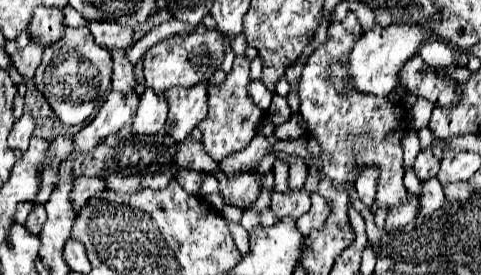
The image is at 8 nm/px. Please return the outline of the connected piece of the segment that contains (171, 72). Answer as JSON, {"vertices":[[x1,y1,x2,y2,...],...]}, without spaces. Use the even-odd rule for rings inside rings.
{"vertices":[[197,30,191,34,173,34,161,40,159,44,151,46,143,56,143,74,145,74,145,86,153,88,155,92,165,92,171,86,183,86,191,88,197,82,207,82,213,72,223,62,223,40,227,40,235,54,243,54,247,48,245,34,237,34,233,38,225,38,215,30]]}

